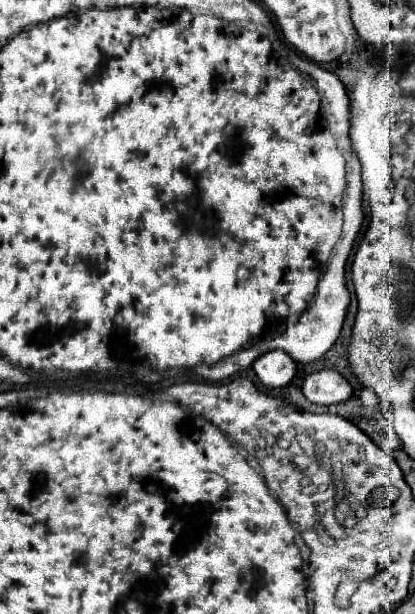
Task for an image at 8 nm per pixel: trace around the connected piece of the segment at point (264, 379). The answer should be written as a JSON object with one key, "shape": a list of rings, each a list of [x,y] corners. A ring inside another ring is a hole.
{"shape":[[[269,351],[269,353],[261,355],[253,363],[253,369],[255,369],[259,381],[273,389],[289,385],[297,373],[295,361],[289,355],[285,355],[285,351]]]}

